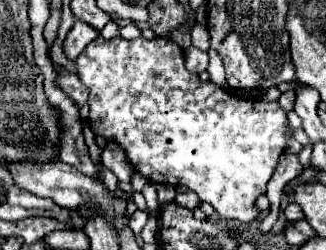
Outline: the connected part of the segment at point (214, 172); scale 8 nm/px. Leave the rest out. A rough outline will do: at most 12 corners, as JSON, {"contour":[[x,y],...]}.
{"contour":[[175,42],[77,58],[97,134],[251,222],[291,134]]}

